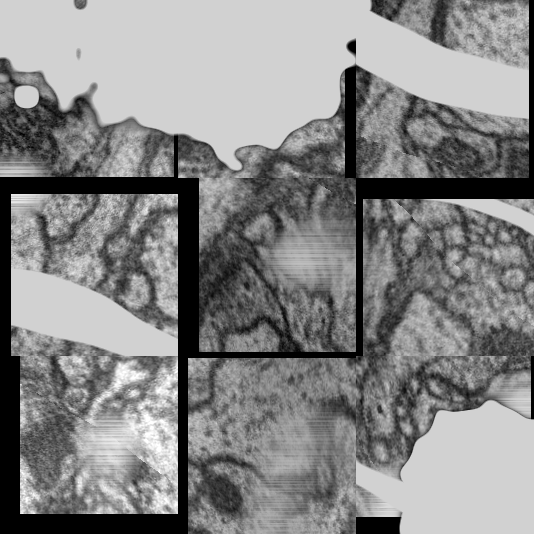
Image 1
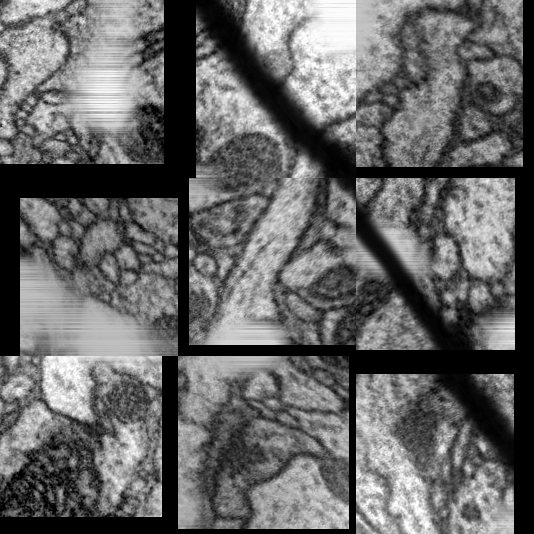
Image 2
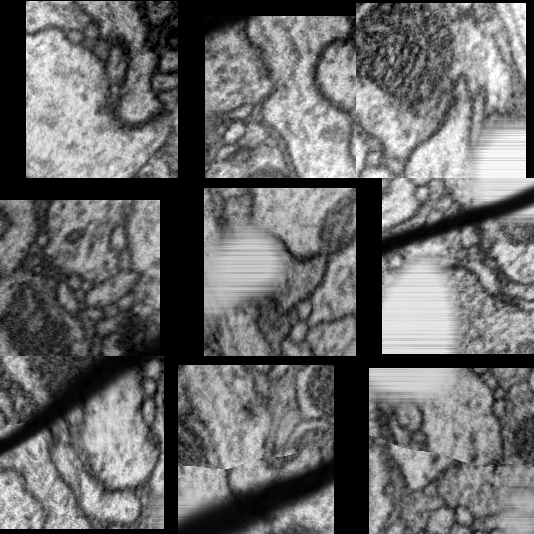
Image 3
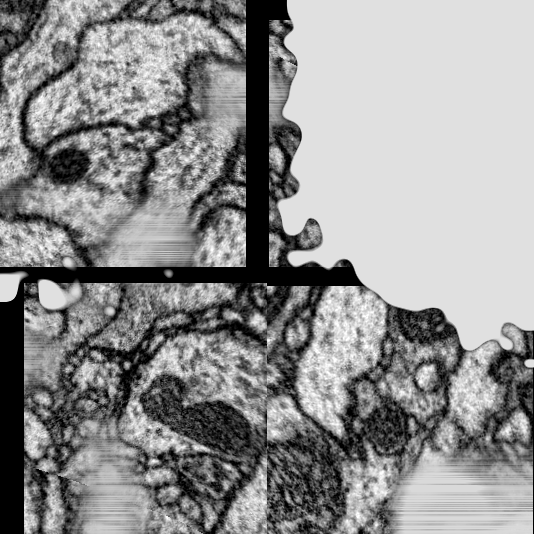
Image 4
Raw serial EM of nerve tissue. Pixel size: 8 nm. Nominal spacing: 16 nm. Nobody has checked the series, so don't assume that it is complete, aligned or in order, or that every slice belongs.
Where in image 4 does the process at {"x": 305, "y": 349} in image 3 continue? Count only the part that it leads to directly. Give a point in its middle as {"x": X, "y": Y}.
{"x": 519, "y": 427}

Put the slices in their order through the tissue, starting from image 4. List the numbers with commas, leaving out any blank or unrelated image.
4, 2, 1, 3

